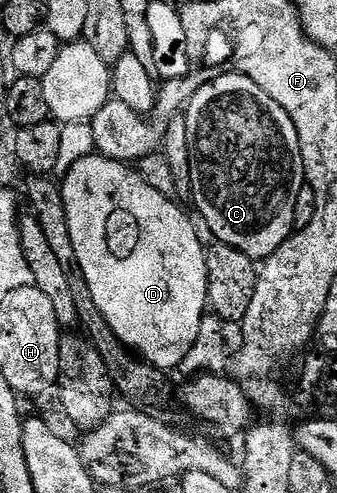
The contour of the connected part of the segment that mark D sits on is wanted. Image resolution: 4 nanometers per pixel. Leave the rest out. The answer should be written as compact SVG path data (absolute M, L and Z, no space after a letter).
M99 152L78 160L78 164L70 167L63 178L60 190L65 200L71 243L106 324L124 347L157 369L169 372L175 366L176 369L183 367L190 348L194 348L201 336L209 309L208 255L205 243L200 243L196 235L195 224L179 210L181 207L169 195L154 192L154 188L150 188L131 165L106 158Z

